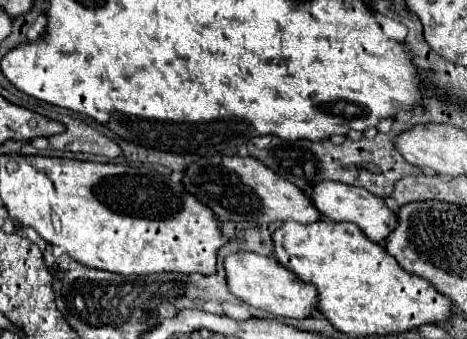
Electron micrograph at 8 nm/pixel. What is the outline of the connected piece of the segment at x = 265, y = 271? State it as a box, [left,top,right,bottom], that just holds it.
[224,252,316,318]

